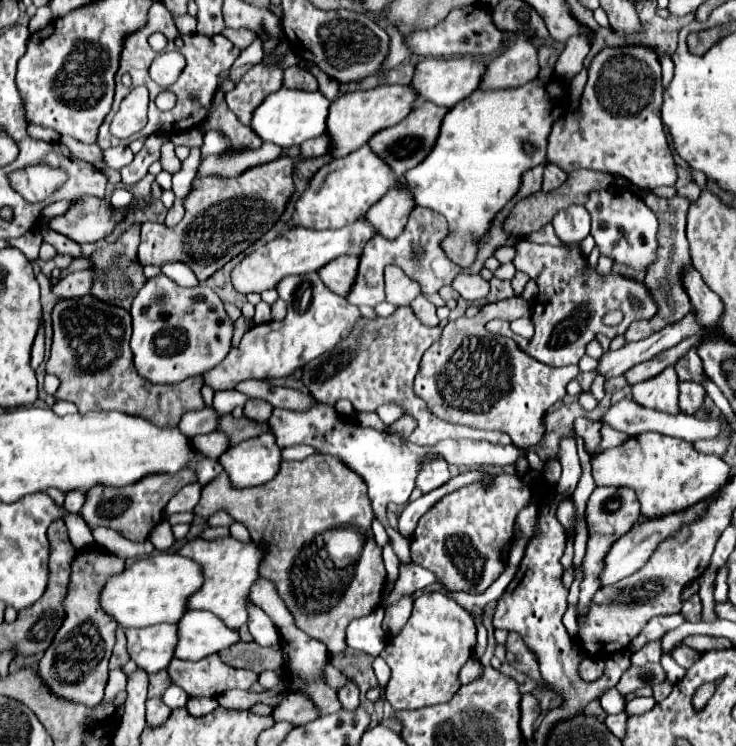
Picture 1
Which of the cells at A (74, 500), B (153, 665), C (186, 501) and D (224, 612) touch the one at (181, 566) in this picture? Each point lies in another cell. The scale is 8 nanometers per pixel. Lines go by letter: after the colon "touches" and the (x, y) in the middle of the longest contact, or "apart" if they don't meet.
A: apart
B: touches (151, 625)
C: apart
D: touches (202, 574)

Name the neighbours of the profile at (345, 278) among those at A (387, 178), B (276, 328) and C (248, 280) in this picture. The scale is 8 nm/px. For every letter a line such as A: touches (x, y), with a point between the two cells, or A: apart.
A: apart
B: touches (328, 287)
C: touches (337, 257)

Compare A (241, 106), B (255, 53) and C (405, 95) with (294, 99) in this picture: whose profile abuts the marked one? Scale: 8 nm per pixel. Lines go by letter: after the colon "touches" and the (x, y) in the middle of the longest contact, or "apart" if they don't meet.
A: touches (261, 103)
B: apart
C: touches (327, 116)

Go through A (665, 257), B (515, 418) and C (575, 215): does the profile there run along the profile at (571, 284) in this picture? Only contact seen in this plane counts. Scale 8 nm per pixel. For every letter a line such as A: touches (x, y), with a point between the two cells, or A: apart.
A: touches (650, 317)
B: touches (520, 347)
C: touches (571, 242)

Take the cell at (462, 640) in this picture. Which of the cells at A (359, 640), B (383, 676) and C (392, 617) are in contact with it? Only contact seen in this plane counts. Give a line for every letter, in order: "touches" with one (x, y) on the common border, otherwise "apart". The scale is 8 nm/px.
A: touches (383, 646)
B: touches (388, 666)
C: touches (405, 622)

